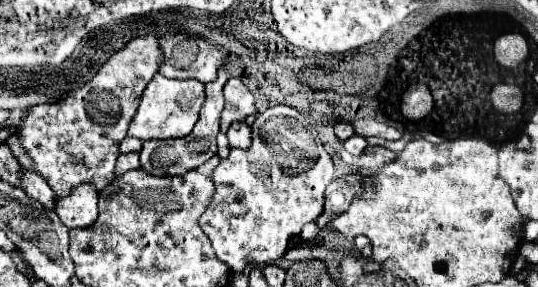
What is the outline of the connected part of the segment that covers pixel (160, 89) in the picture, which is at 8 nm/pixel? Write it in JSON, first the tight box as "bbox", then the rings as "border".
{"bbox":[128,73,204,141],"border":[[[160,73],[154,75],[154,79],[148,83],[148,87],[142,93],[140,99],[140,107],[136,117],[130,123],[128,135],[148,141],[148,139],[174,139],[174,137],[184,137],[188,135],[194,125],[196,125],[196,117],[202,109],[204,103],[204,85],[196,79],[168,79]]]}

